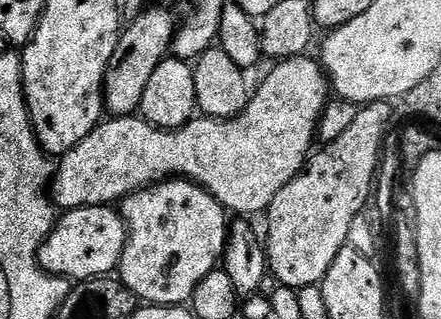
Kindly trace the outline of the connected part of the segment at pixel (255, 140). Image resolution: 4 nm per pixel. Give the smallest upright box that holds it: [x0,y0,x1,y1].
[49,55,329,217]

